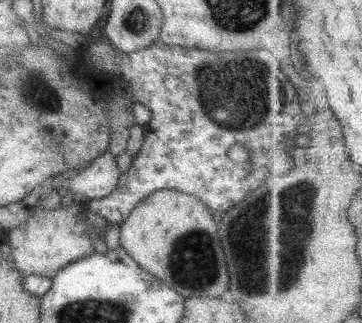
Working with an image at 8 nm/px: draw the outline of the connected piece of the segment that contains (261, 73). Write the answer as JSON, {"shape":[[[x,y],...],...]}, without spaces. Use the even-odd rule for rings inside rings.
{"shape":[[[157,39],[147,48],[128,54],[114,49],[112,45],[93,43],[88,47],[83,62],[93,64],[103,72],[121,75],[129,82],[131,93],[137,96],[137,103],[146,106],[151,112],[150,120],[144,126],[143,143],[139,151],[132,156],[127,171],[121,172],[110,195],[83,202],[86,209],[111,225],[120,225],[137,203],[141,203],[157,190],[181,191],[195,197],[211,212],[228,211],[235,203],[242,201],[249,191],[257,189],[265,181],[265,161],[273,164],[271,157],[277,157],[279,161],[281,151],[287,151],[293,157],[299,154],[299,141],[295,139],[297,127],[293,125],[297,125],[297,121],[301,119],[303,131],[309,110],[302,104],[302,99],[299,99],[299,95],[302,95],[301,89],[291,77],[287,62],[280,51],[255,49],[237,53],[207,53],[203,49],[172,46]]]}

